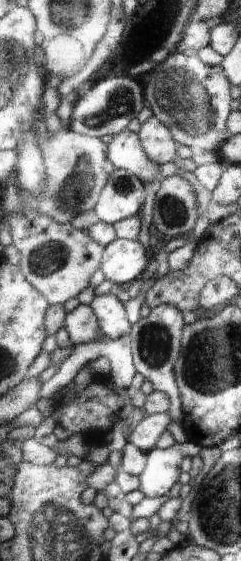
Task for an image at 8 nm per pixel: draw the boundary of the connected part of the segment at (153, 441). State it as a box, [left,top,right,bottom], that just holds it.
[129,413,173,453]

